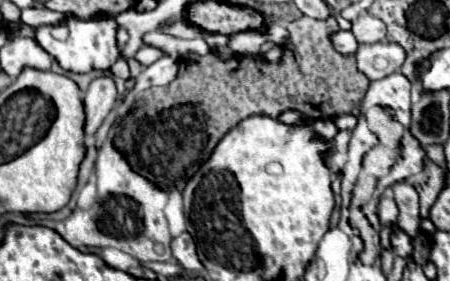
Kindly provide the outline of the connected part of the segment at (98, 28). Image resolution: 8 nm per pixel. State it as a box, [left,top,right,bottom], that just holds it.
[35,18,119,72]

